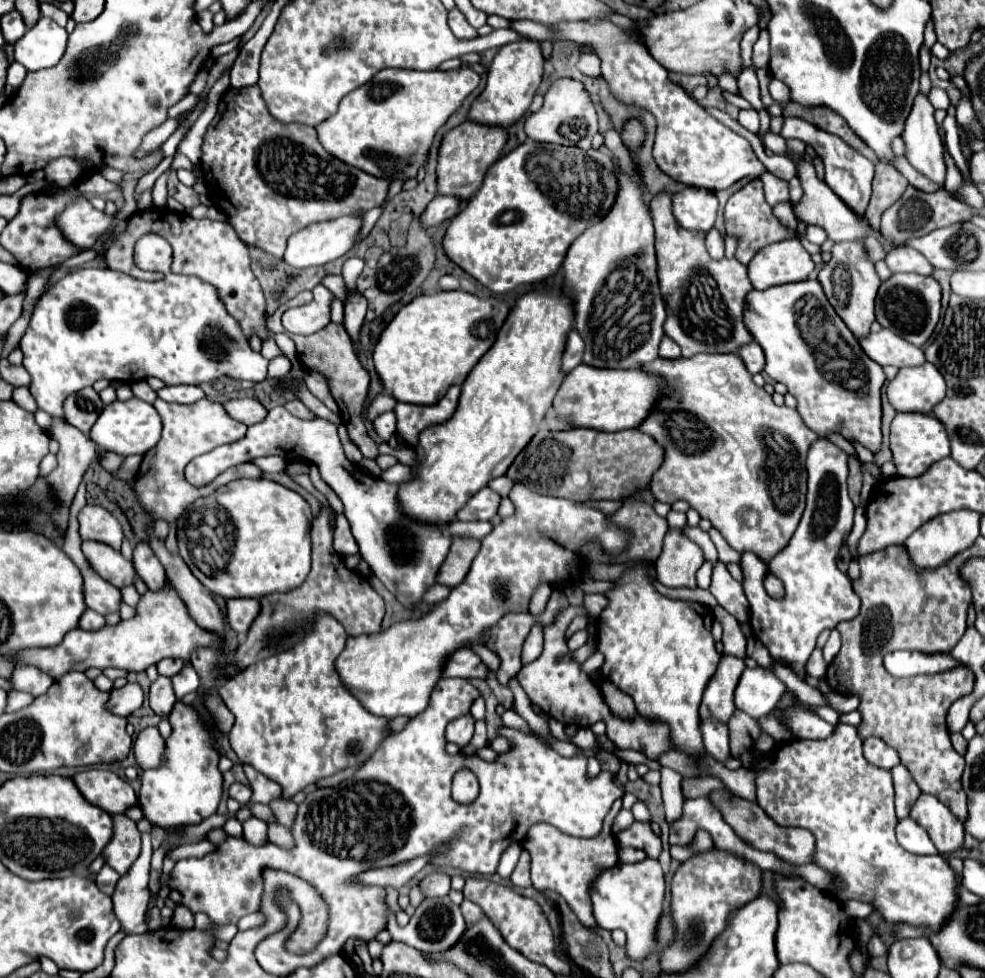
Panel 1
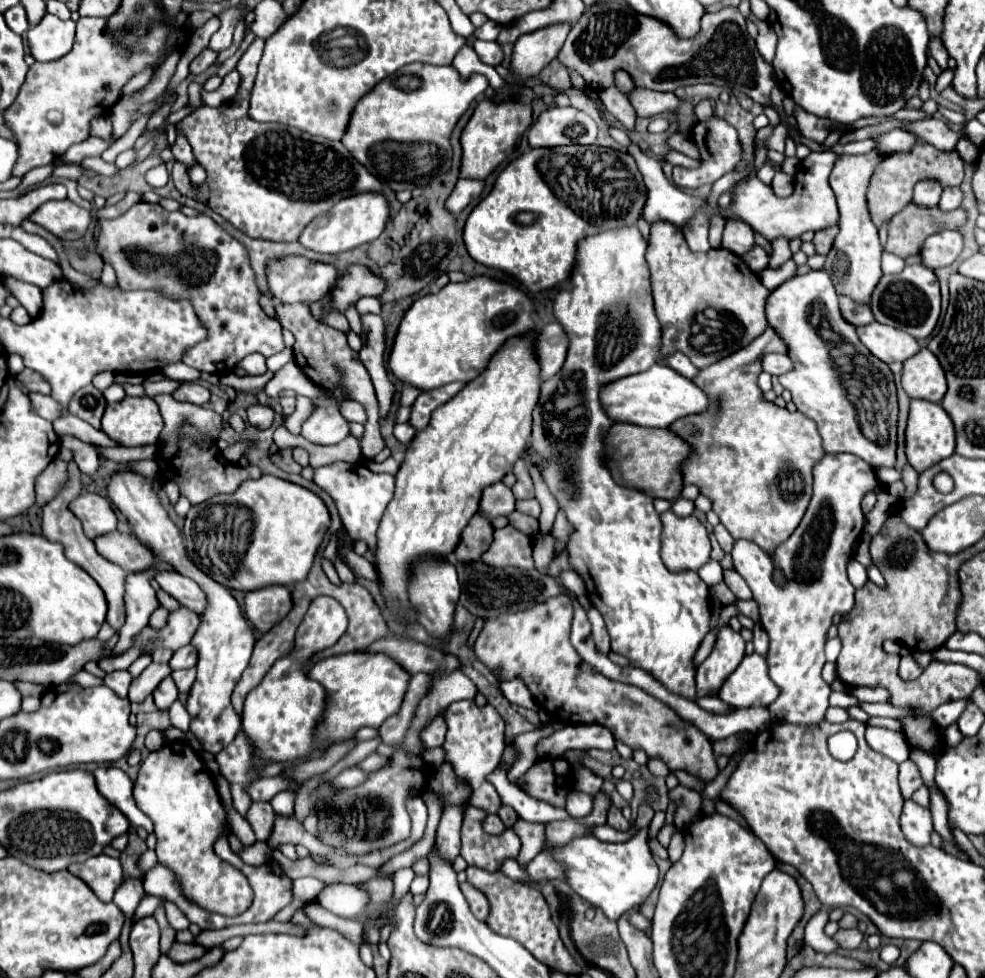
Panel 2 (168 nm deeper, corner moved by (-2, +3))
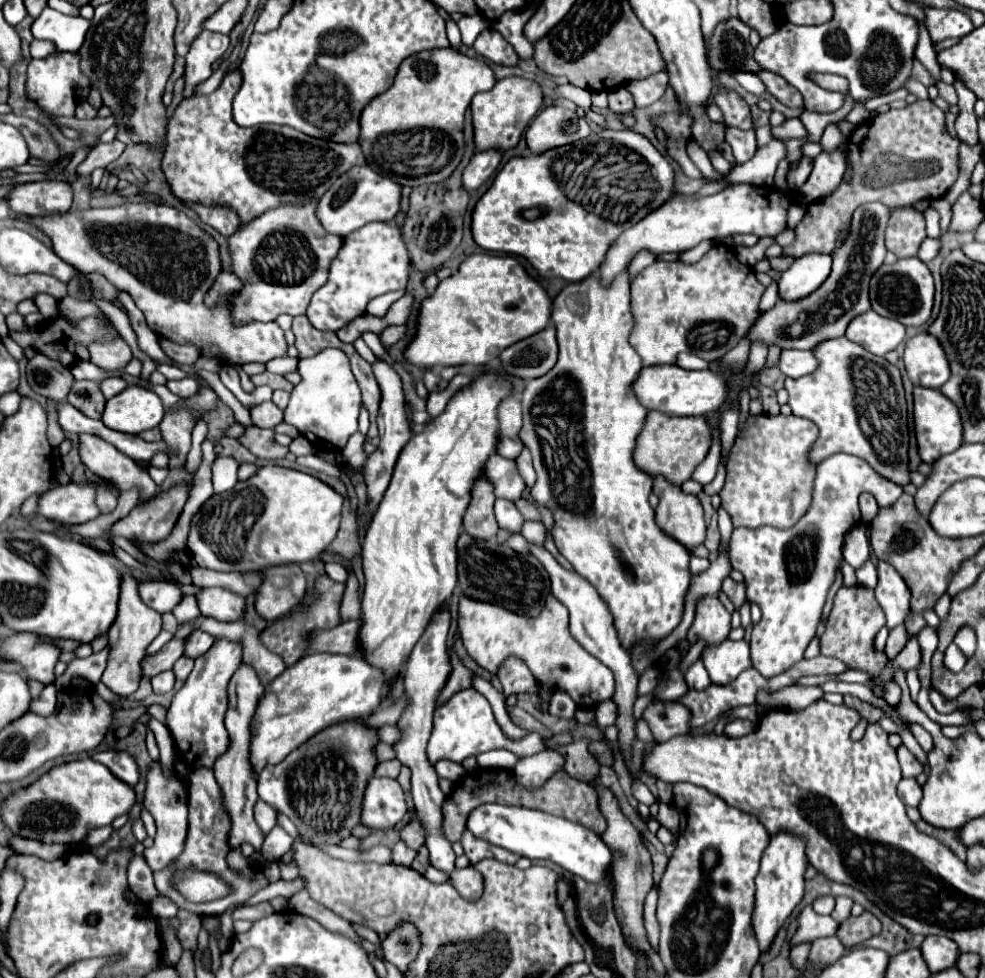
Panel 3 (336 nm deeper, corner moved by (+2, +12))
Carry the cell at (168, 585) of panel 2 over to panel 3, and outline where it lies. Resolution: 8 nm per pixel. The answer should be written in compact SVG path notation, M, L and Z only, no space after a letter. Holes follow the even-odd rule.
M204 587L196 593L196 599L200 613L218 621L238 621L244 611L244 597L222 587Z

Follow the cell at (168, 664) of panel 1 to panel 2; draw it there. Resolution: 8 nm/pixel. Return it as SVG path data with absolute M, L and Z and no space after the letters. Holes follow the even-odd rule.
M184 646L184 648L180 648L180 650L174 652L174 656L170 660L170 666L172 666L172 670L192 668L192 666L196 666L196 658L198 658L196 650L192 646Z

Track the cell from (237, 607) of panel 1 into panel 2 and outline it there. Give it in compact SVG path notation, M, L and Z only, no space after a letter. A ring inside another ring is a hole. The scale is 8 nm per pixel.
M266 586L246 594L246 618L260 632L268 632L292 610L292 590L288 586Z

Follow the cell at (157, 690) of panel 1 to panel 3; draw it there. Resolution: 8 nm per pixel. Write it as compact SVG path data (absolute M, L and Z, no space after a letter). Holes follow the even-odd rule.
M164 671L164 673L156 675L156 677L152 677L152 687L154 687L156 695L172 691L174 689L174 673L172 671Z

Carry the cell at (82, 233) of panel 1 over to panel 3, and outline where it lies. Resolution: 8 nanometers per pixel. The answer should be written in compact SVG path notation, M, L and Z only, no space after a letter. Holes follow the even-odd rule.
M66 181L22 183L8 195L8 203L16 215L24 217L66 213L72 205L72 189Z

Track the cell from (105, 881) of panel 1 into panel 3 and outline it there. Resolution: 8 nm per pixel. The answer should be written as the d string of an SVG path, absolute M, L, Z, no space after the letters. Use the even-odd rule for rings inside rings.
M110 825L98 829L93 829L90 831L90 833L88 833L86 842L90 846L101 845L110 838L112 831L113 828Z

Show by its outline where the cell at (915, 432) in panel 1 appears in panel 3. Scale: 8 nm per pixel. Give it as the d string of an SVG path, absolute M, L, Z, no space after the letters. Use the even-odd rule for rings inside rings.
M914 387L914 433L918 455L924 463L934 463L940 455L956 451L962 445L962 423L956 405L940 391Z

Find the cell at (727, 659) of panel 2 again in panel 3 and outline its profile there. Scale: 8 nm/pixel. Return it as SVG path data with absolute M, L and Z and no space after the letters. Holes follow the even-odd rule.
M706 597L698 603L696 621L688 631L688 641L696 643L696 639L702 639L706 647L714 647L728 639L730 629L730 613L724 605L718 597Z

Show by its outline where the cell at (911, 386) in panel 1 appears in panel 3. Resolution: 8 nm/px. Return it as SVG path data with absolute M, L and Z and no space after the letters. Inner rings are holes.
M920 333L908 339L902 359L906 373L914 385L940 389L950 377L944 351L936 337L932 337L930 333Z

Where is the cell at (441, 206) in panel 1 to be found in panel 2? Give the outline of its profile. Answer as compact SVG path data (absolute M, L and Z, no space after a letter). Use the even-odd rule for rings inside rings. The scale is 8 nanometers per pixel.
M460 178L454 192L450 194L446 208L454 214L460 214L472 200L476 200L484 192L484 180L474 180L474 178Z

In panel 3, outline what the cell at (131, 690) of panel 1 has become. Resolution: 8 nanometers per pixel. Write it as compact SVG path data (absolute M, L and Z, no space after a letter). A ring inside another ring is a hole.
M170 639L158 653L146 655L142 659L142 677L152 679L154 675L172 669L172 665L182 657L184 639Z

